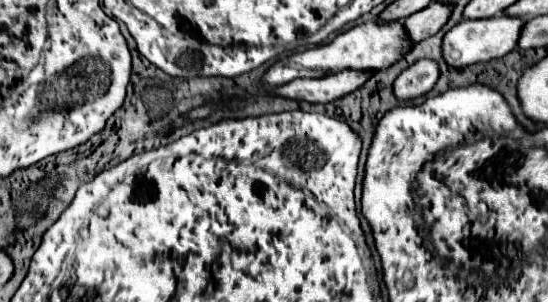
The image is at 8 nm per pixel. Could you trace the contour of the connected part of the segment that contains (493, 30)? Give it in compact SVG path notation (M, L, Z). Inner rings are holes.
M497 16L489 20L461 20L443 38L443 46L441 46L443 60L453 68L463 68L477 62L501 58L517 48L517 40L523 24L525 22L521 18L509 18L509 16Z

